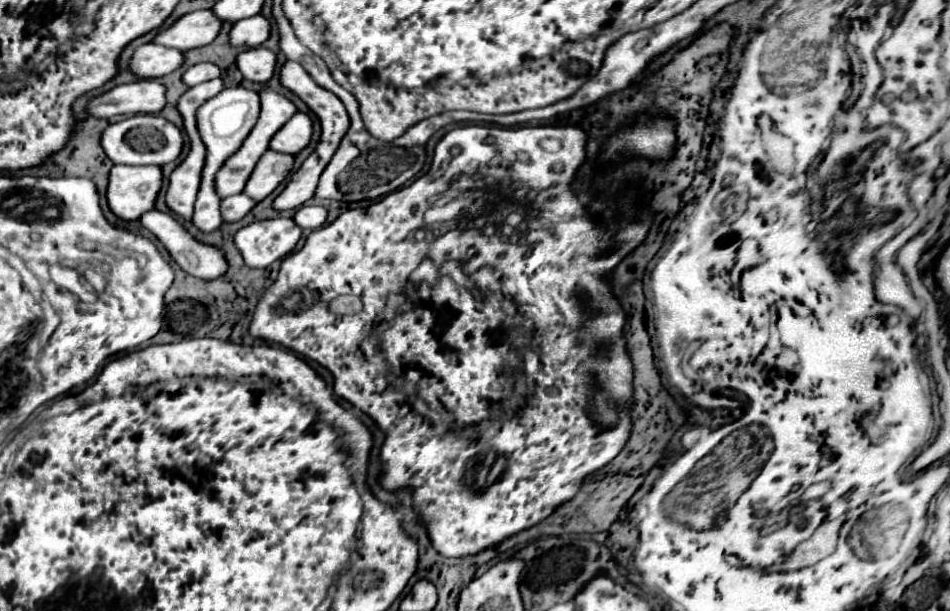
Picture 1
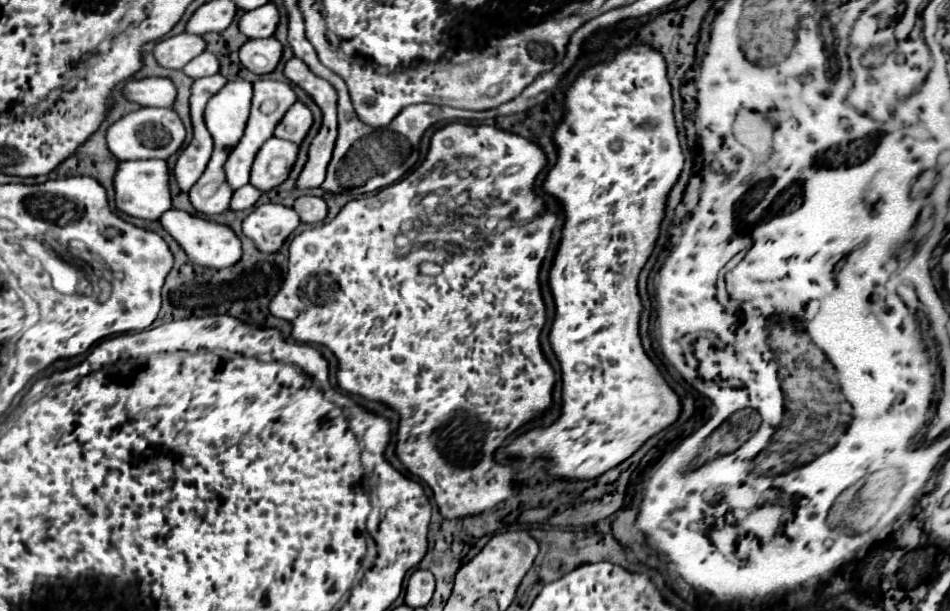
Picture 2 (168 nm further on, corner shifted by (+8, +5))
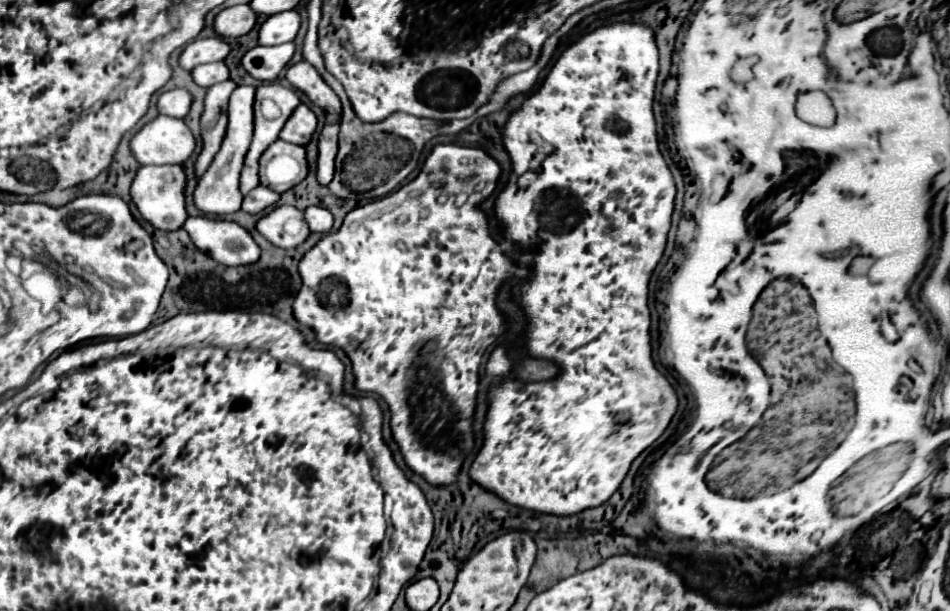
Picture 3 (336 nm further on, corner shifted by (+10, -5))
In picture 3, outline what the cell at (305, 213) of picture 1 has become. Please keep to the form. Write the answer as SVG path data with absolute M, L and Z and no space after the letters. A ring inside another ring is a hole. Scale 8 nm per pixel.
M310 206L304 212L304 216L306 216L306 222L308 222L308 226L310 226L312 232L328 234L330 228L332 228L332 224L334 224L332 214L326 208L322 208L322 206Z

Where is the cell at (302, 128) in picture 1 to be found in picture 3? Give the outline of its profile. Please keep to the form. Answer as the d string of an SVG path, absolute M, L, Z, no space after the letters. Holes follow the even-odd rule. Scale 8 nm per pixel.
M300 104L298 110L294 110L294 114L288 118L286 126L282 128L280 138L286 142L292 142L292 144L306 146L316 130L316 124L318 124L316 114L306 104Z

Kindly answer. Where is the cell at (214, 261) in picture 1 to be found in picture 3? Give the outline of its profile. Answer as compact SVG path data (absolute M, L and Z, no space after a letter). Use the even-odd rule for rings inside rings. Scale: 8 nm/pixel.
M198 216L188 218L184 230L190 234L198 250L210 254L216 262L224 266L254 264L262 252L252 234L238 222Z

